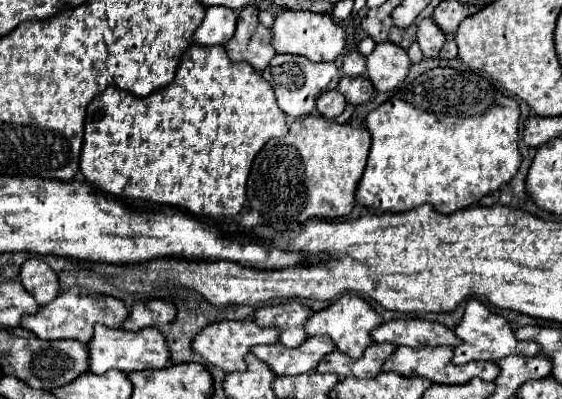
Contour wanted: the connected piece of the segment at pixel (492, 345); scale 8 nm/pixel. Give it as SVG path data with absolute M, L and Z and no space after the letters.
M469 299L467 307L465 307L465 315L461 319L461 323L457 325L457 335L461 337L461 345L455 349L455 357L453 363L469 363L469 361L499 361L503 357L509 355L527 355L533 357L541 351L541 347L537 347L535 341L517 341L513 335L511 325L497 313L493 313L485 303L481 303L479 299Z

